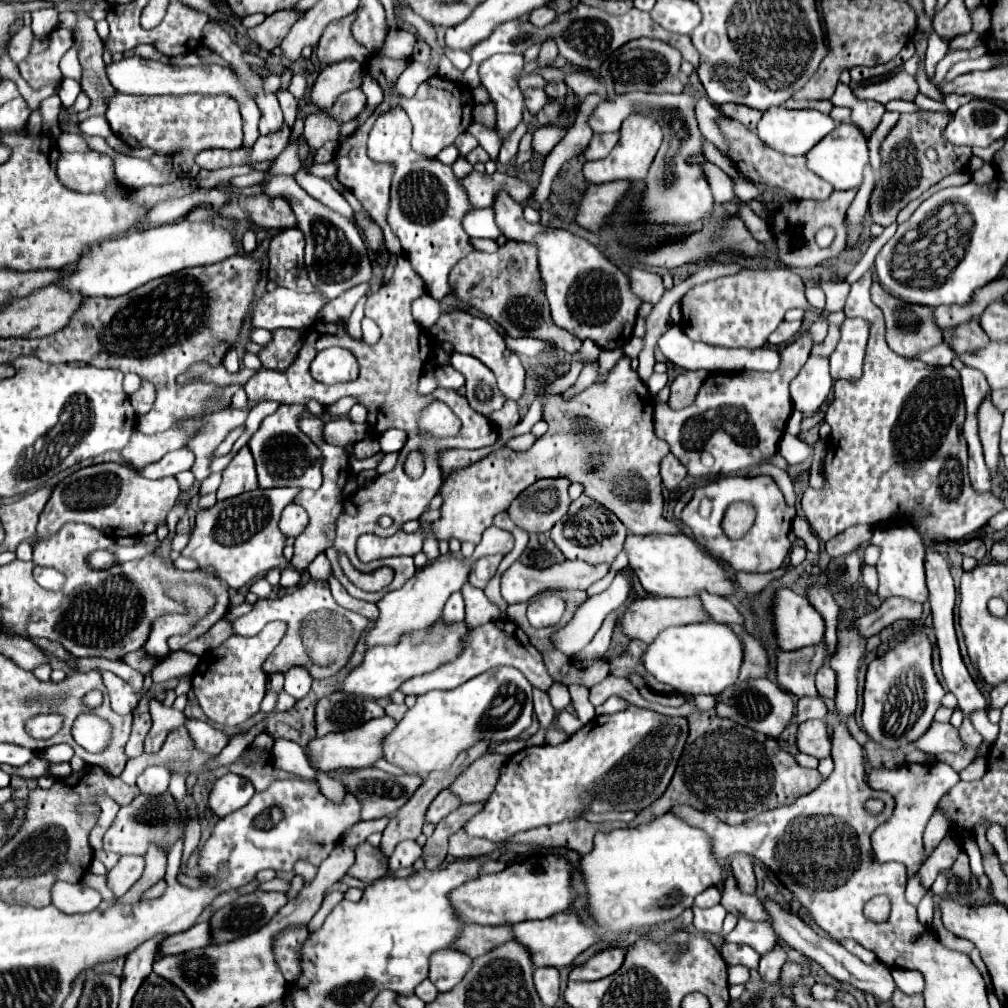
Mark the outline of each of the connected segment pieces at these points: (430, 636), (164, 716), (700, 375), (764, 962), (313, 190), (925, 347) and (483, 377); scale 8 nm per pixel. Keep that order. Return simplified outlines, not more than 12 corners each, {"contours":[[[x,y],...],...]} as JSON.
{"contours":[[[438,620],[372,646],[340,690],[390,696],[456,660],[466,622]],[[150,702],[154,726],[144,750],[158,752],[168,732],[186,726],[184,712]],[[684,370],[670,384],[672,408],[696,398],[706,370]],[[780,942],[760,958],[760,976],[766,986],[778,982],[786,962]],[[294,174],[310,196],[354,221],[352,207],[330,182]],[[878,282],[874,304],[884,312],[886,342],[918,358],[942,342],[932,308],[896,300]],[[452,352],[466,378],[470,408],[484,418],[506,402],[494,374],[472,356]]]}

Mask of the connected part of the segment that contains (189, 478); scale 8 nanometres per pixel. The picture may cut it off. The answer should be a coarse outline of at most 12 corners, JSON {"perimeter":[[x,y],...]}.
{"perimeter":[[190,470],[176,476],[180,496],[194,486],[195,476]]}

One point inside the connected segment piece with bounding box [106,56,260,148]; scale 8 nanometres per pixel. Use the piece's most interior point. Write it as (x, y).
(134, 75)

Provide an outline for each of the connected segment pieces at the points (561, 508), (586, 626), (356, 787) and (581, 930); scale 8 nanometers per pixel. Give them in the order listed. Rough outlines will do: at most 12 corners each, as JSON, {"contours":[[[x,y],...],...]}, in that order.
{"contours":[[[544,478],[508,508],[526,532],[548,532],[572,504],[570,480]],[[620,570],[590,596],[558,634],[556,648],[578,654],[602,620],[628,600],[630,574]],[[378,768],[334,776],[362,804],[360,820],[394,814],[422,782]],[[570,910],[518,922],[534,966],[568,966],[600,940]]]}

